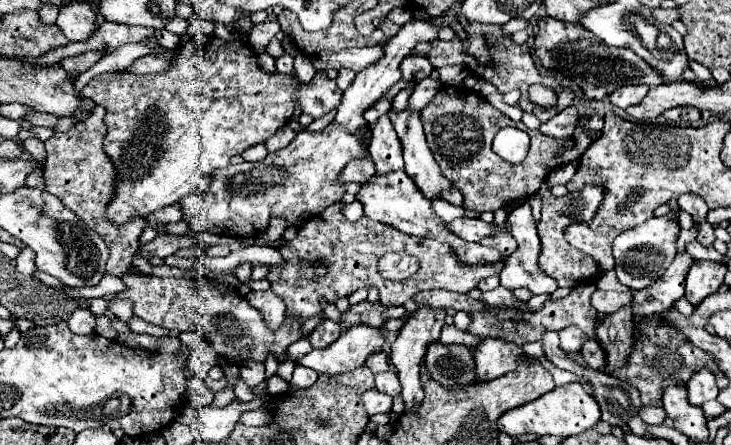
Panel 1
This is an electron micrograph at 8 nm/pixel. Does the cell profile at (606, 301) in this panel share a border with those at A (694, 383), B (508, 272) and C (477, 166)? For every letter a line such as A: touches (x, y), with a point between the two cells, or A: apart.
A: apart
B: apart
C: apart

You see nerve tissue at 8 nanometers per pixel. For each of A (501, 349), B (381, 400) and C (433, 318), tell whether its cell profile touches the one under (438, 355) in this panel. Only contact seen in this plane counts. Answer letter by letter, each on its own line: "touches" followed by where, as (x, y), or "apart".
A: touches (474, 364)
B: apart
C: touches (426, 350)

